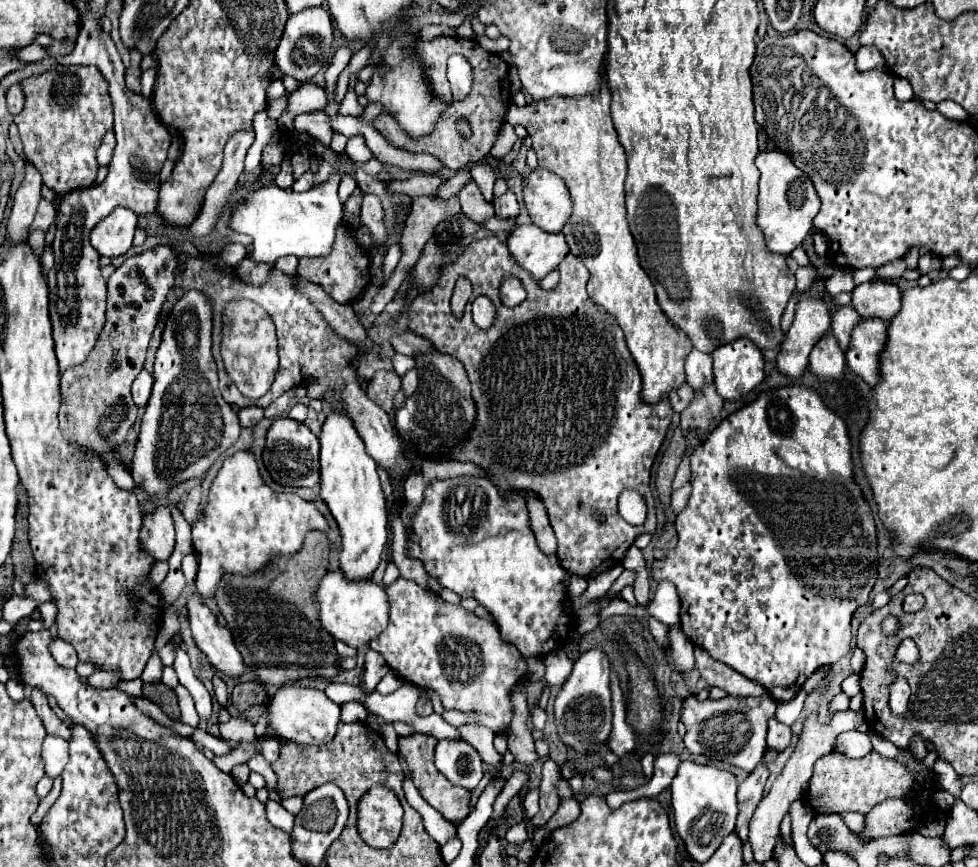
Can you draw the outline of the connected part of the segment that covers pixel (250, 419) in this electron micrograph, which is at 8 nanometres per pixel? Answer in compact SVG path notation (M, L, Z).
M253 405L239 411L239 421L243 427L255 427L261 419L263 419L263 409L255 409Z

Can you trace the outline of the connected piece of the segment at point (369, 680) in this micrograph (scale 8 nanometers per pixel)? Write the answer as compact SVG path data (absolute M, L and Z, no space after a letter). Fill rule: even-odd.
M367 651L367 655L365 655L365 675L363 675L363 683L361 685L367 691L375 691L377 683L387 675L387 671L389 671L389 667L383 661L383 657L379 653L375 655L373 651Z

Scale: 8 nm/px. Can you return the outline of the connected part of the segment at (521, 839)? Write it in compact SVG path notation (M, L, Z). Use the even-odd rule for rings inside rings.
M517 823L517 825L511 825L507 829L507 835L505 839L509 843L525 843L529 839L529 833L527 833L527 825L525 823Z

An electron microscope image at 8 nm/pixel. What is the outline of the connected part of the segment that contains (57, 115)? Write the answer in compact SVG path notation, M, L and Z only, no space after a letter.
M57 65L23 79L25 107L15 115L25 157L39 169L43 183L57 195L91 187L97 177L97 149L107 131L113 131L113 103L109 83L93 65Z

